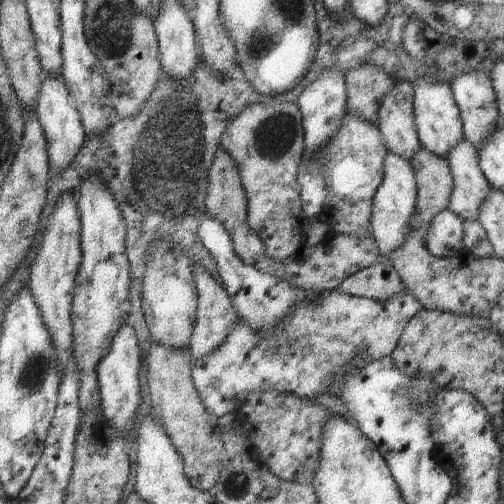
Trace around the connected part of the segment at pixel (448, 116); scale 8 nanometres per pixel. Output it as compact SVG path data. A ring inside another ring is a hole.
M425 76L421 80L411 82L413 88L412 112L413 123L419 145L435 156L445 159L447 152L462 140L462 127L459 110L453 101L450 84L447 82L435 82L431 76Z

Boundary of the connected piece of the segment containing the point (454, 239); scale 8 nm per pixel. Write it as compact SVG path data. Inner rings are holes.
M441 210L437 212L429 228L426 229L423 242L425 248L432 256L453 256L464 249L461 240L463 239L462 220L450 211Z

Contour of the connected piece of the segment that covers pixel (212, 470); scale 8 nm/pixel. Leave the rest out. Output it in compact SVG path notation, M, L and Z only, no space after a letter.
M154 342L147 356L148 386L151 396L151 411L161 420L165 432L171 436L185 462L185 478L189 478L197 490L209 491L220 476L224 447L221 432L216 426L216 417L204 407L196 393L191 378L191 354L188 346L171 348Z

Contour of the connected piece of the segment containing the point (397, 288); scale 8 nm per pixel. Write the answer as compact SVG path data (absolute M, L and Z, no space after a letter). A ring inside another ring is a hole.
M384 259L378 264L351 274L339 284L339 291L348 296L381 302L405 289L395 270Z

